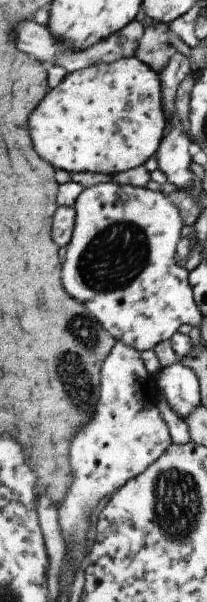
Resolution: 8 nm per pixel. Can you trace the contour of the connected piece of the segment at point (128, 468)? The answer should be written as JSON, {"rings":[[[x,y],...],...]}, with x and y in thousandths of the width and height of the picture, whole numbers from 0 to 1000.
{"rings":[[[575,565],[541,581],[536,591],[493,611],[493,656],[459,693],[372,719],[343,739],[343,772],[357,787],[353,806],[338,807],[324,827],[290,836],[285,874],[319,902],[309,939],[353,939],[367,949],[401,942],[435,924],[430,889],[449,879],[440,859],[459,846],[536,822],[565,821],[614,802],[686,789],[739,769],[754,769],[836,739],[821,708],[787,694],[768,678],[773,656],[787,653],[763,630],[720,620],[681,581]]]}

